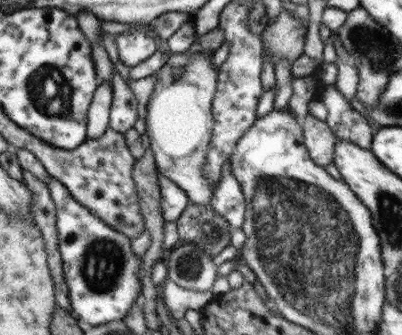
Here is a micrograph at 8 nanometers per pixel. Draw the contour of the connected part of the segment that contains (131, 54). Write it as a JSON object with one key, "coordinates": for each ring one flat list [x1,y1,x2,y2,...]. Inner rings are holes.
{"coordinates":[[134,27,118,34,116,45,118,45,120,60,125,64,126,70,144,62,159,50,152,36,145,30,138,30]]}

